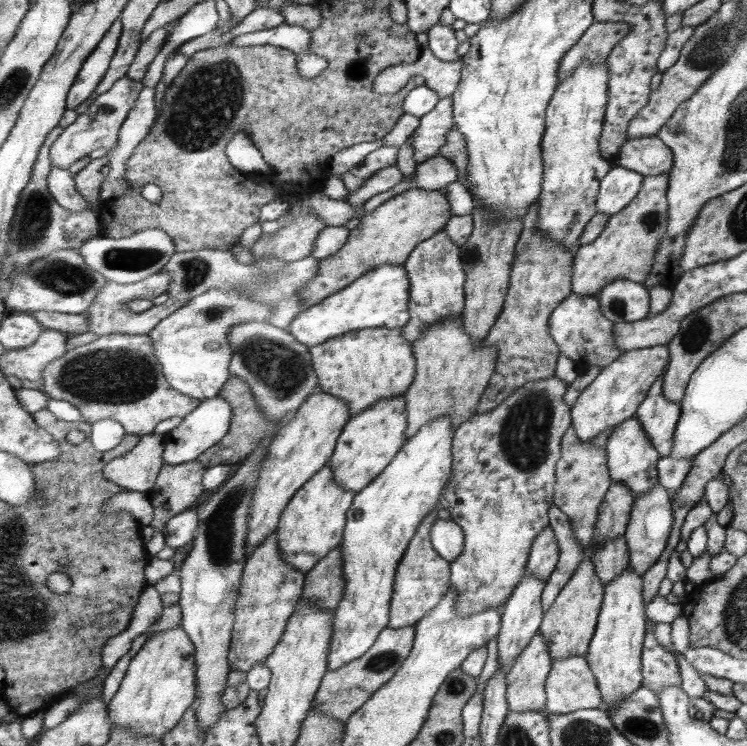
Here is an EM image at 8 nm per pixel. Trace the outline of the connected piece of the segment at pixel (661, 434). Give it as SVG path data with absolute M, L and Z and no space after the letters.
M666 369L662 371L662 375L658 377L656 382L652 383L646 398L638 405L635 416L641 422L644 432L649 436L653 447L660 453L660 456L668 457L672 450L674 431L681 413L681 406L680 402L666 400L666 397L662 394L664 372L666 372Z

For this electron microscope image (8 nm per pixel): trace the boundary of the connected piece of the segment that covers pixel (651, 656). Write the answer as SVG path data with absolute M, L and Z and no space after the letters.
M646 618L646 638L644 638L641 673L642 684L654 694L666 687L680 687L681 676L676 663L676 655L662 648L653 635L654 622Z

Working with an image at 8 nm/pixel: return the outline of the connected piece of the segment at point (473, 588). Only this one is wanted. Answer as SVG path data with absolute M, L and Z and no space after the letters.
M556 376L527 382L522 388L517 388L517 391L510 395L500 407L488 412L478 412L457 428L453 448L455 458L453 479L449 482L449 486L445 488L445 495L442 497L440 506L452 514L452 519L461 525L465 533L465 548L461 555L458 556L458 560L453 562L453 588L458 589L458 615L460 617L470 617L474 613L482 612L486 609L496 609L500 605L505 605L526 574L525 566L527 565L530 547L534 539L539 532L542 532L543 528L549 525L548 511L550 510L551 502L553 502L555 491L555 466L561 457L561 438L571 427L571 408L563 399L567 386L568 384Z

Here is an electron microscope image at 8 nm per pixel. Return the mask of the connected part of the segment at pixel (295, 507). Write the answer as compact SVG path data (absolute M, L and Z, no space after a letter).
M331 462L313 476L291 500L282 515L281 527L277 530L285 560L310 573L322 559L326 559L333 550L341 547L349 523L349 510L356 498L356 492L347 490L337 481Z

